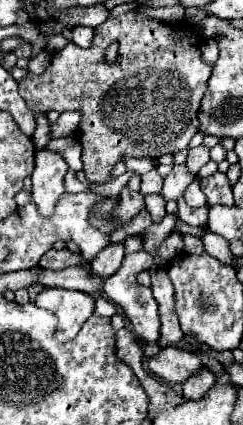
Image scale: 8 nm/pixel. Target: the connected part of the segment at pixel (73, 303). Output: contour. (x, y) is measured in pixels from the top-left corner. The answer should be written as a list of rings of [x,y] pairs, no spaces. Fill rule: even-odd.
[[[44,288],[36,296],[36,304],[56,314],[58,342],[70,342],[94,312],[94,298],[78,290]]]

